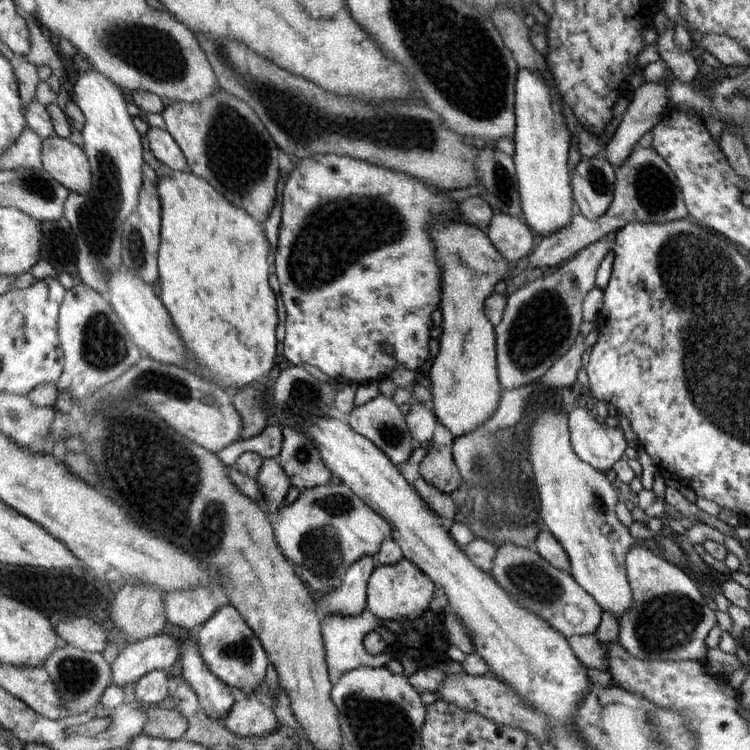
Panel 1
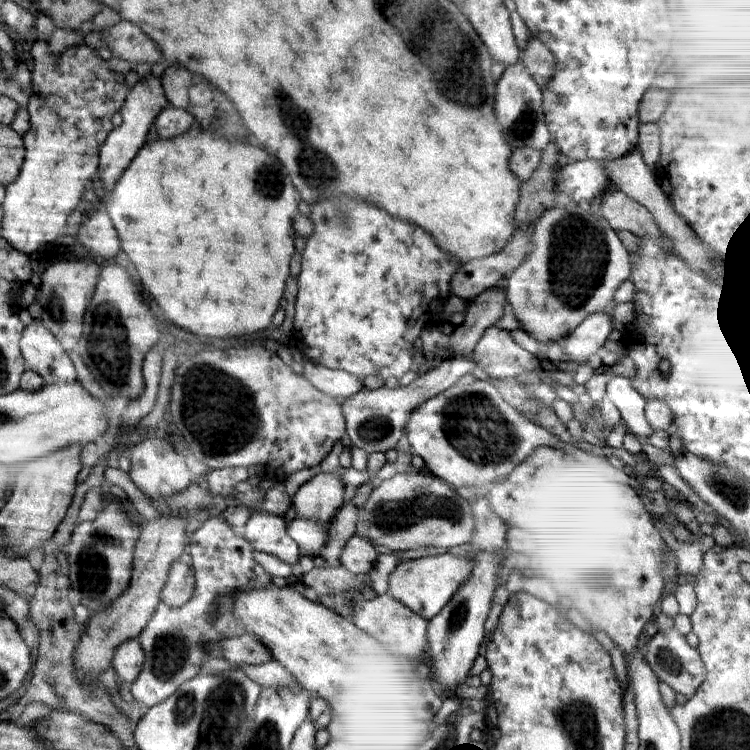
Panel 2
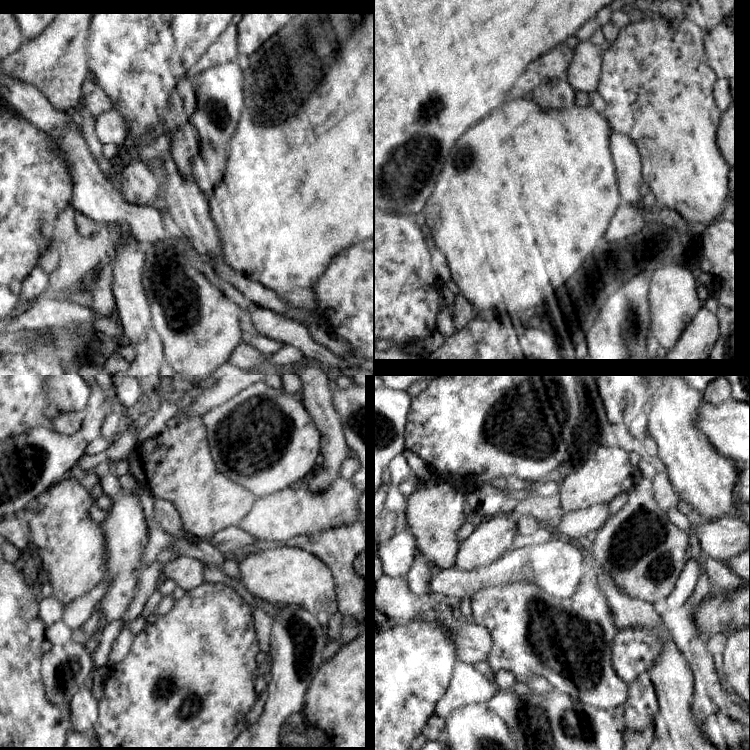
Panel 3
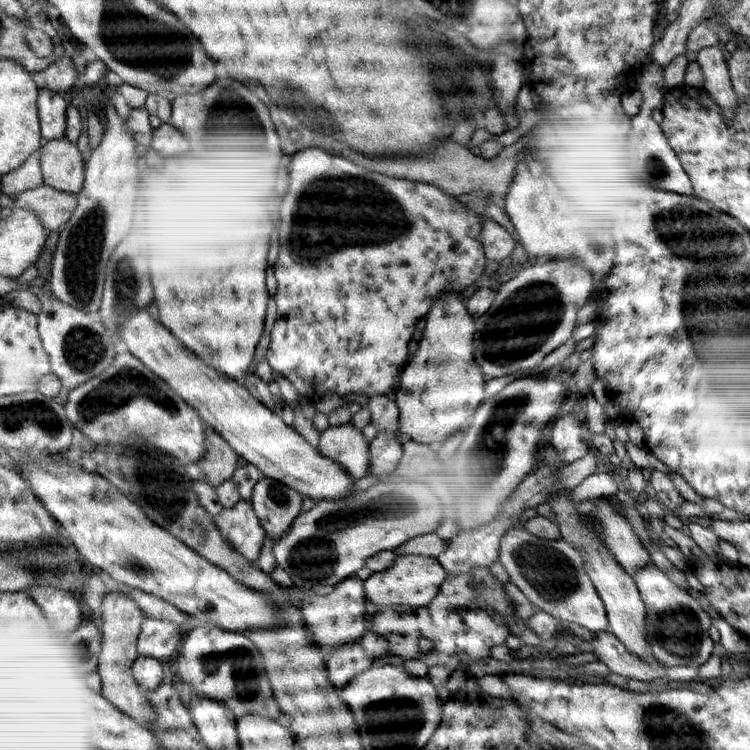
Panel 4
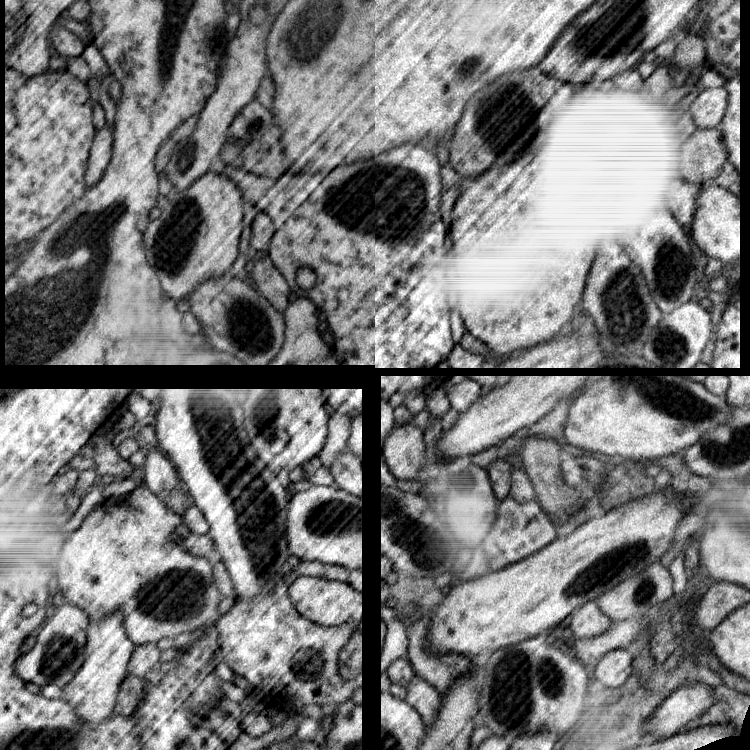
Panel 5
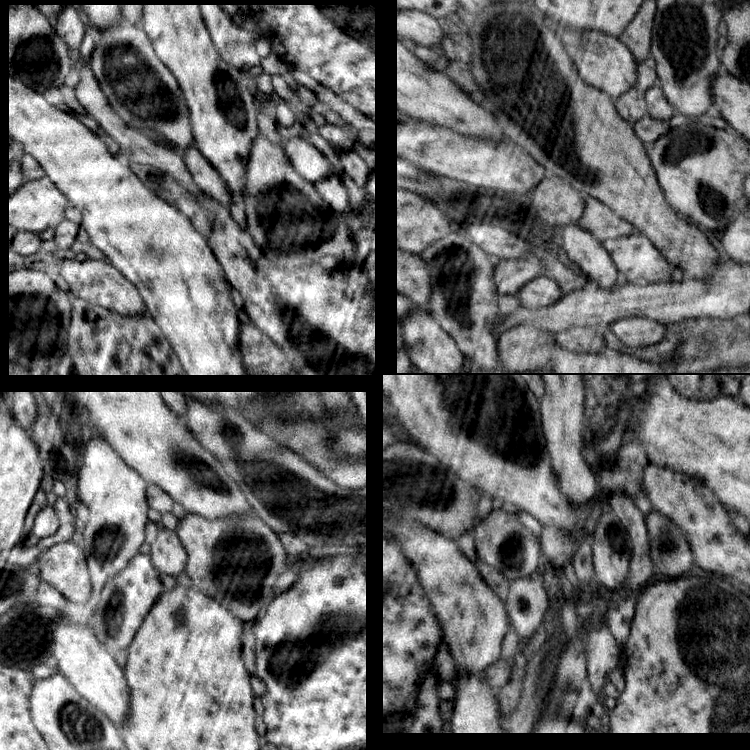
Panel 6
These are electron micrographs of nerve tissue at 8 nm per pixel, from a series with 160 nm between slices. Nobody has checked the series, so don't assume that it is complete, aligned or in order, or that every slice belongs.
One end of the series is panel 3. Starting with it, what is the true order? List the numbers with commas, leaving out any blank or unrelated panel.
3, 2, 5, 4, 1, 6

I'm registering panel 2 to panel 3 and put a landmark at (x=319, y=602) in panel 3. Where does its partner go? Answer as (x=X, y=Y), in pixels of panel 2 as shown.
(x=419, y=605)

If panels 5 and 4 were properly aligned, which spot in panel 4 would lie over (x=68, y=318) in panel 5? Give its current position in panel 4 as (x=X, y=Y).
(x=704, y=307)

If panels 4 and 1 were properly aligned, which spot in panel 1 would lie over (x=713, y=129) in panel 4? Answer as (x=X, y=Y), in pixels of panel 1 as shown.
(x=711, y=145)

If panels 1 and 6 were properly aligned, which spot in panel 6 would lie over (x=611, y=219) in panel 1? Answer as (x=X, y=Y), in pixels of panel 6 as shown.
(x=620, y=573)

